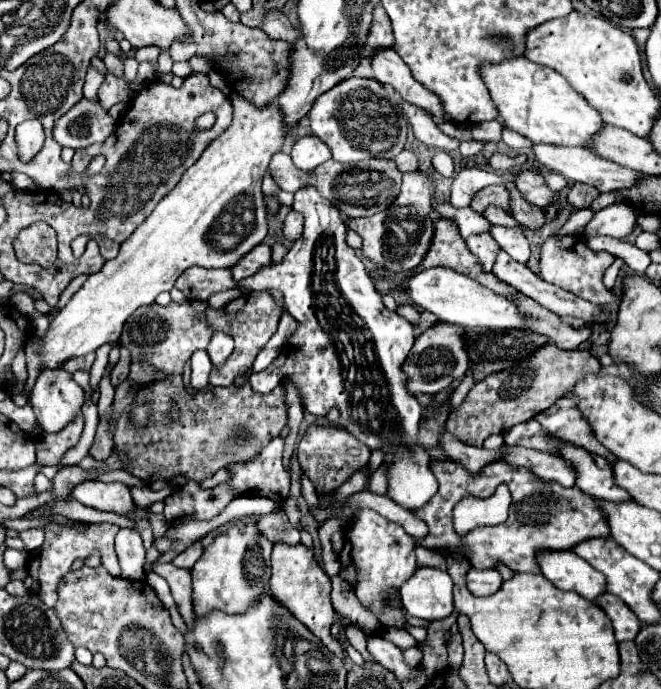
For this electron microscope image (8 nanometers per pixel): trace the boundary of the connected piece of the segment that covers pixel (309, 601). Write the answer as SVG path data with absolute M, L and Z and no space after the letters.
M276 541L274 551L272 551L270 591L324 643L324 647L330 653L334 653L338 657L344 655L340 641L336 641L330 633L330 627L332 627L334 615L336 615L336 611L332 609L332 603L330 603L330 577L318 565L318 561L314 557L314 549L304 547L304 545L286 545L282 541Z

